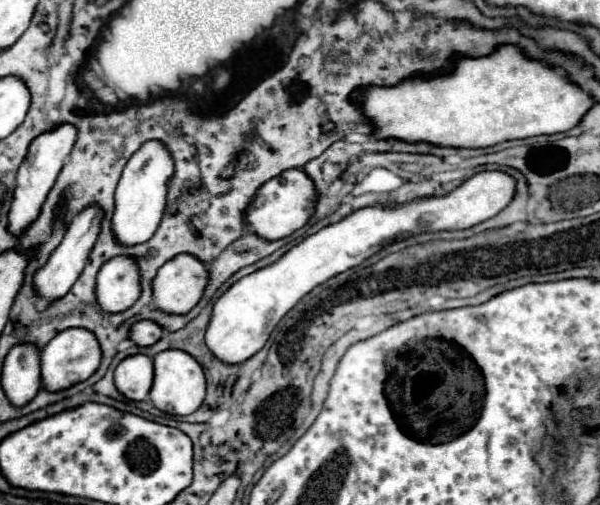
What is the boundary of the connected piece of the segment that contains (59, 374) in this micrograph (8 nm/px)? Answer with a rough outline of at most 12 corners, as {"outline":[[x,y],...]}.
{"outline":[[57,333],[41,349],[41,385],[63,391],[101,361],[95,335]]}

